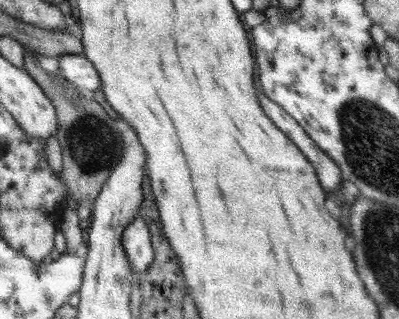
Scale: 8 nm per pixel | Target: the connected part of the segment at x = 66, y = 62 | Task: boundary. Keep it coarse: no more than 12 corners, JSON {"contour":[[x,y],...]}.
{"contour":[[81,54],[57,58],[58,74],[74,87],[100,89],[96,68]]}

